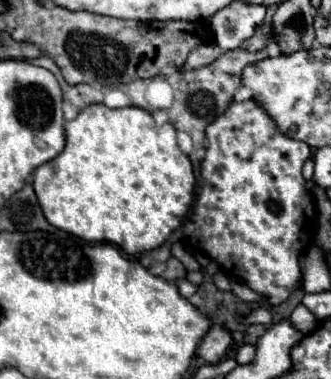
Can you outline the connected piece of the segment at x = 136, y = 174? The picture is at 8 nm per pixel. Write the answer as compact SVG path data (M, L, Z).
M90 105L76 119L66 121L64 129L64 151L32 173L32 185L48 223L84 241L114 243L128 255L158 249L182 223L194 199L196 177L191 161L196 160L187 157L198 156L192 137L186 137L183 147L182 138L179 140L171 123L157 125L152 115L140 107L110 109L106 105Z

